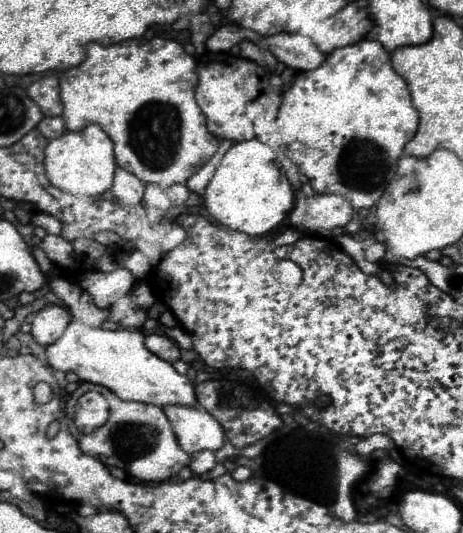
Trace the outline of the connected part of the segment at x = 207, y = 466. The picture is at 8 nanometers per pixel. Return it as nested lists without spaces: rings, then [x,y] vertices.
[[[201,450],[201,452],[195,452],[195,454],[191,456],[189,468],[193,470],[193,474],[205,474],[205,472],[209,472],[215,464],[217,464],[215,454],[213,454],[211,450]]]

